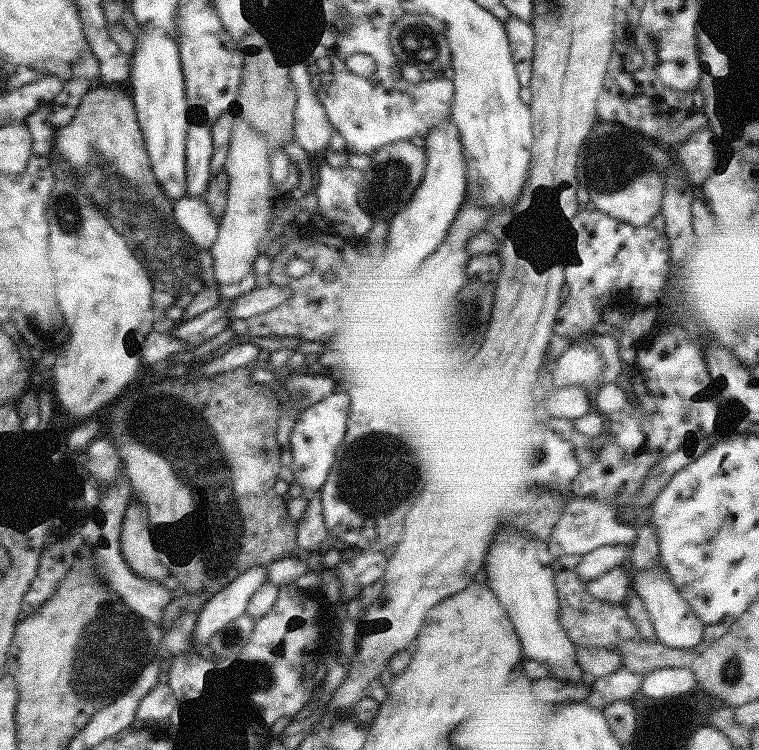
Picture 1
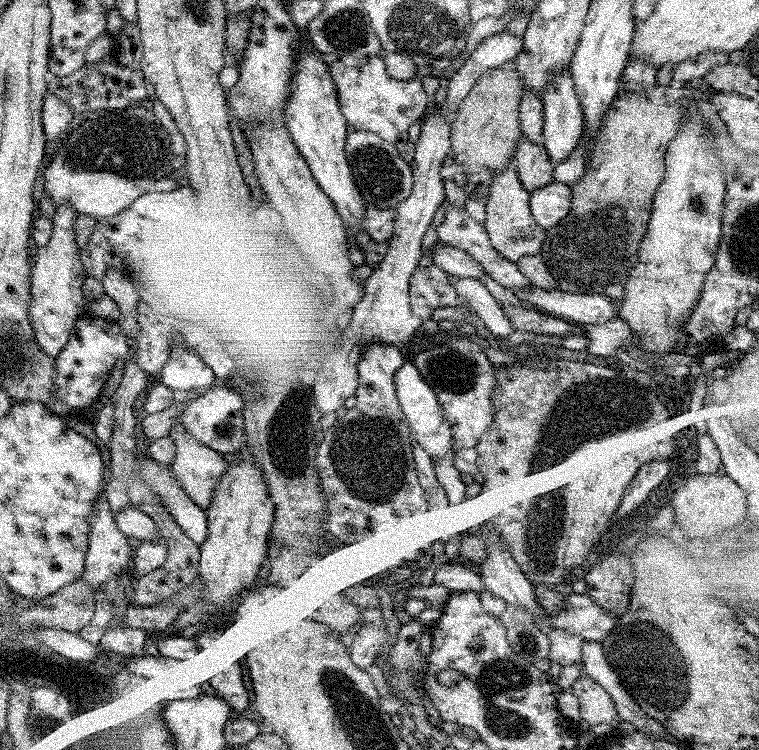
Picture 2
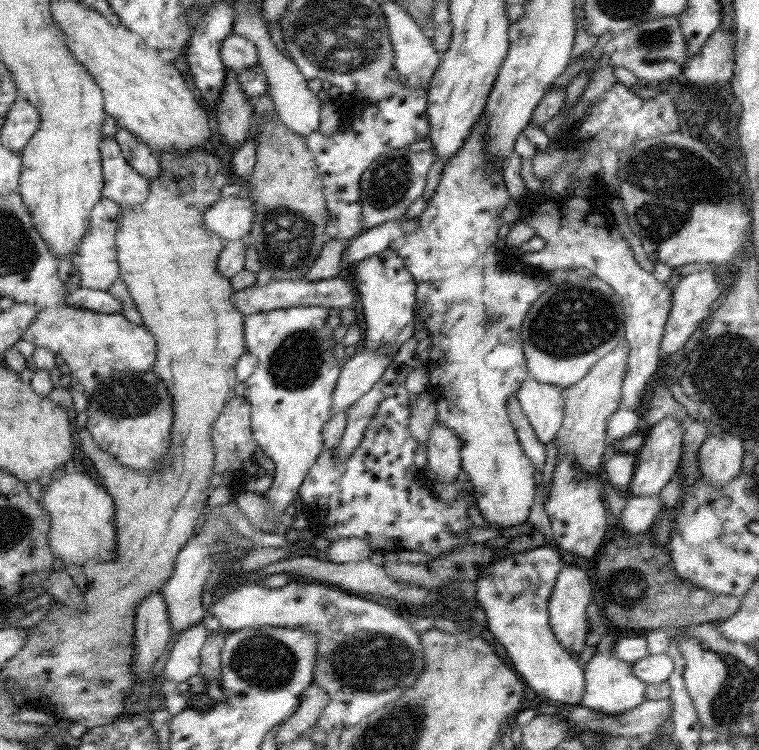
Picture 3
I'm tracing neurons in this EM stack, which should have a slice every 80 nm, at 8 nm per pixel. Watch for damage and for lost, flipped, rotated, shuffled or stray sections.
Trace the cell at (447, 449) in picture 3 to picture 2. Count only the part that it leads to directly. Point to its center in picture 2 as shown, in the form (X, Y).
(383, 316)

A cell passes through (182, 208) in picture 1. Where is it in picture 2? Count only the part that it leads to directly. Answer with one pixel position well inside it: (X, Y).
(549, 204)

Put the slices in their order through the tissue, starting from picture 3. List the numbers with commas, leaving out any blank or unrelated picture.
3, 2, 1

